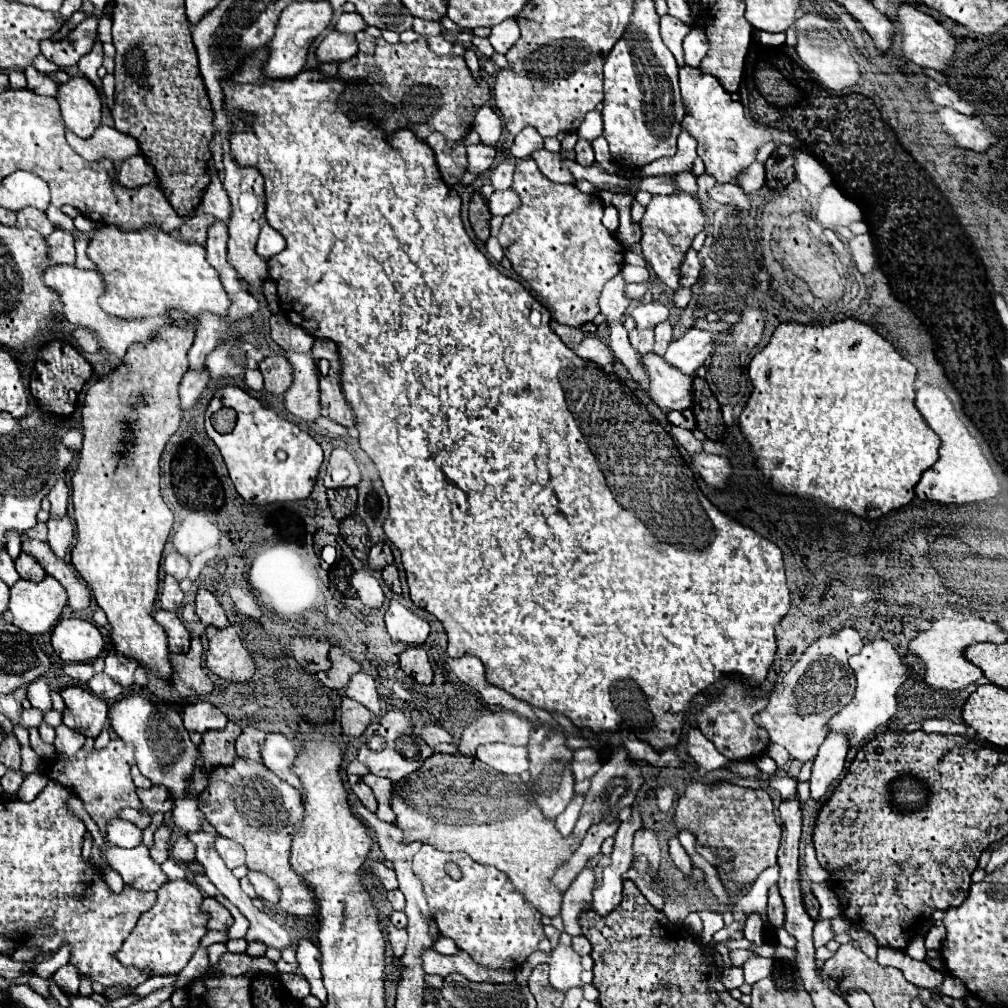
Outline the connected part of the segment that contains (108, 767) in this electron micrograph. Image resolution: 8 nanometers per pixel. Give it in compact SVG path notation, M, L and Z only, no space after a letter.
M115 732L111 734L111 742L101 750L87 752L85 748L81 748L73 756L63 756L63 754L55 752L53 756L41 758L39 766L41 766L41 772L49 780L69 788L79 798L83 798L87 814L93 818L93 822L97 824L97 828L103 836L105 836L107 822L111 818L117 818L123 808L135 808L135 810L143 808L141 800L135 794L135 784L129 774L129 770L133 766L133 748L131 748L131 744L123 742Z

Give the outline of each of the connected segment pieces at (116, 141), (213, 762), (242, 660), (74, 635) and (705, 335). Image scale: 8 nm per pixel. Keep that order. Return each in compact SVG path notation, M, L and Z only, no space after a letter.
M101 126L91 140L83 140L83 138L71 134L71 130L67 130L67 142L83 160L111 158L113 162L117 162L117 160L121 162L133 154L141 154L139 146L133 138L129 138L109 126Z
M229 722L221 730L207 730L199 744L199 758L189 782L189 794L197 796L207 786L207 772L217 766L233 764L235 754L235 738L241 734L241 728Z
M233 626L227 628L207 628L207 668L223 678L223 680L233 680L233 682L247 682L255 674L255 664L249 652L245 650L241 638L233 630Z
M61 620L51 634L53 650L67 662L91 662L103 650L103 636L89 620Z
M691 328L685 336L669 344L667 354L663 358L671 362L675 368L683 370L683 374L695 374L695 370L703 366L703 362L711 354L717 338L719 332Z

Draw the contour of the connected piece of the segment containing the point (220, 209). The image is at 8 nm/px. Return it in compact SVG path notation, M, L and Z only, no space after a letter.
M209 162L209 176L211 176L211 184L207 186L207 190L201 198L201 208L207 214L213 214L223 224L227 224L229 216L231 216L231 202L229 202L229 196L223 188L221 180L217 178L217 170L213 168L213 162Z

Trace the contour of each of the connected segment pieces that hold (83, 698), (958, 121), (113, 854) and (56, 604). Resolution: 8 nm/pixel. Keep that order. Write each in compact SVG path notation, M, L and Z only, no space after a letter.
M81 686L63 688L61 696L65 700L63 724L85 736L97 738L107 722L107 704Z
M939 108L937 118L961 148L985 152L993 144L997 144L997 136L993 134L993 130L987 124L983 124L979 118L963 116L957 110L949 110L949 108Z
M141 844L139 848L111 848L107 850L107 862L113 870L117 870L125 884L137 890L157 890L165 882L169 882L167 874L161 866L149 856L149 850Z
M45 576L41 582L19 578L11 586L9 610L13 624L27 634L45 634L55 626L67 604L67 592L55 578Z

